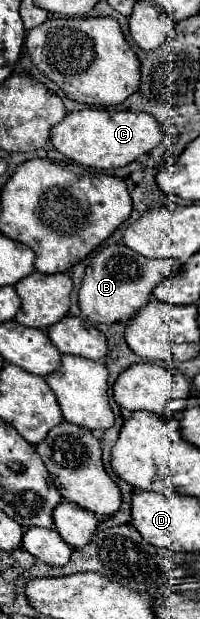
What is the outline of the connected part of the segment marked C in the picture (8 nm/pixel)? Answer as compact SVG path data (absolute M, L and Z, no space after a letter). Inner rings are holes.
M83 109L67 113L61 123L53 127L53 147L63 153L67 159L95 169L115 169L125 167L137 161L141 155L151 153L163 141L163 127L161 123L151 117L149 113L133 113L133 111L107 111L107 109Z

